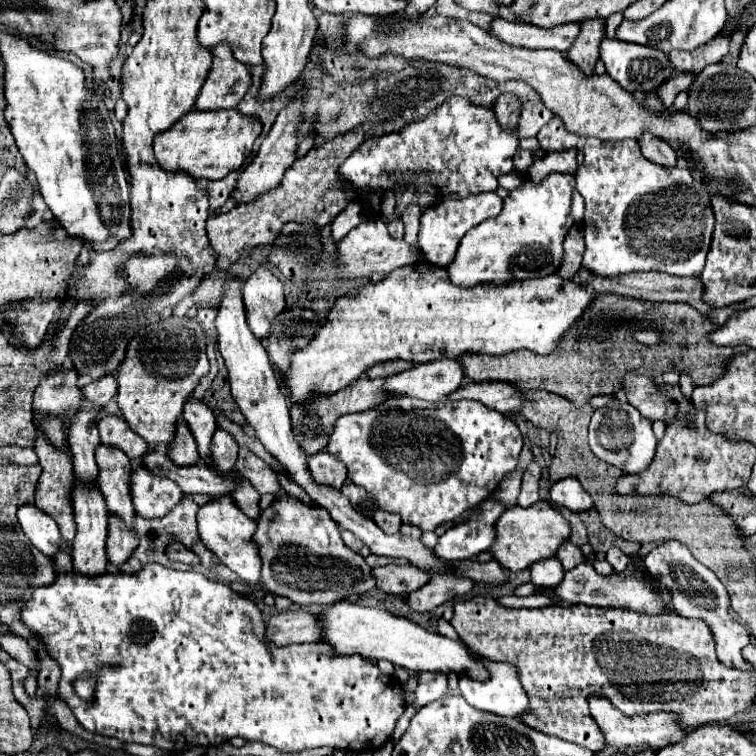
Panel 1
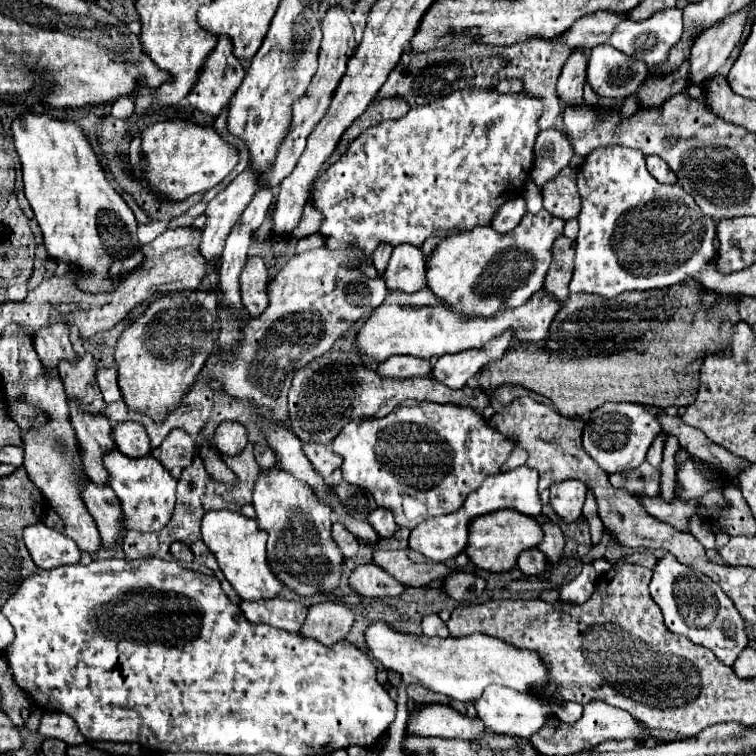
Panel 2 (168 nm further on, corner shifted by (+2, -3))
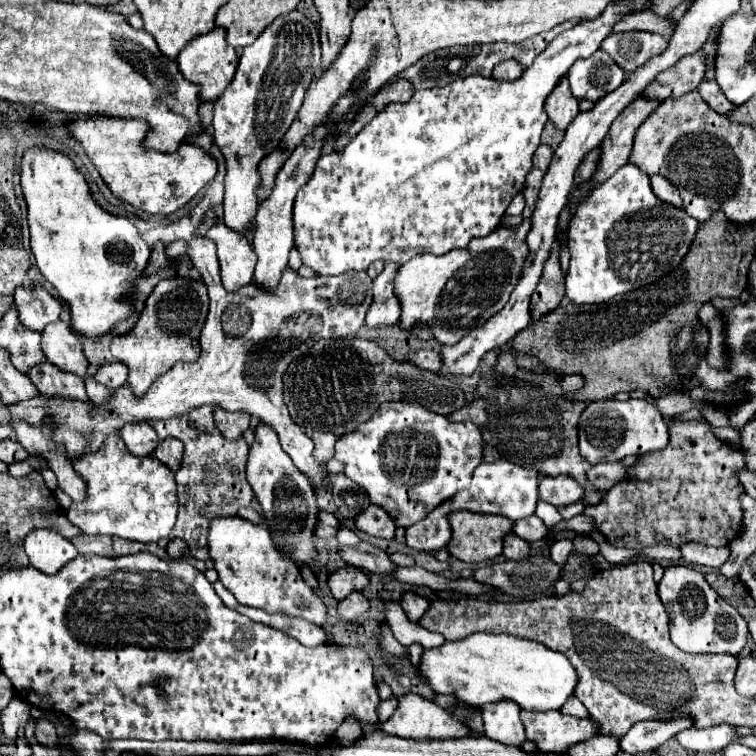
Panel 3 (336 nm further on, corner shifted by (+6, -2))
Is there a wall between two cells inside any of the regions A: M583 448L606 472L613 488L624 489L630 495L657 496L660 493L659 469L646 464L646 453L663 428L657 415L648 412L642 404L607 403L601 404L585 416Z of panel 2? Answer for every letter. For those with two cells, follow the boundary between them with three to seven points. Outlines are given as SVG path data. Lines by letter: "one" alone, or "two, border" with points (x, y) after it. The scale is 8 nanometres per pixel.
A: two, border (645, 463), (642, 462), (636, 467), (613, 471), (609, 474)

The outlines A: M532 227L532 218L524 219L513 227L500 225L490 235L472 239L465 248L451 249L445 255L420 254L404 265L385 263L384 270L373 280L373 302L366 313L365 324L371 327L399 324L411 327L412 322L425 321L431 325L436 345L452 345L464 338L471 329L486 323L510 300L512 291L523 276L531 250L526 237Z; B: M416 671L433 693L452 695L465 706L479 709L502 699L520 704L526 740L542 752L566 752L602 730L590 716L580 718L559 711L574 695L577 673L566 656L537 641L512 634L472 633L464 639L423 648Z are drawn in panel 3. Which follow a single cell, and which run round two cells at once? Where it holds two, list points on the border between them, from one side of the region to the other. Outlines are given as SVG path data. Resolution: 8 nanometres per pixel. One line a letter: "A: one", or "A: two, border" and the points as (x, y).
A: two, border (401, 266), (397, 270), (394, 280), (394, 291), (401, 305), (399, 323)
B: two, border (523, 710), (541, 710), (558, 710)

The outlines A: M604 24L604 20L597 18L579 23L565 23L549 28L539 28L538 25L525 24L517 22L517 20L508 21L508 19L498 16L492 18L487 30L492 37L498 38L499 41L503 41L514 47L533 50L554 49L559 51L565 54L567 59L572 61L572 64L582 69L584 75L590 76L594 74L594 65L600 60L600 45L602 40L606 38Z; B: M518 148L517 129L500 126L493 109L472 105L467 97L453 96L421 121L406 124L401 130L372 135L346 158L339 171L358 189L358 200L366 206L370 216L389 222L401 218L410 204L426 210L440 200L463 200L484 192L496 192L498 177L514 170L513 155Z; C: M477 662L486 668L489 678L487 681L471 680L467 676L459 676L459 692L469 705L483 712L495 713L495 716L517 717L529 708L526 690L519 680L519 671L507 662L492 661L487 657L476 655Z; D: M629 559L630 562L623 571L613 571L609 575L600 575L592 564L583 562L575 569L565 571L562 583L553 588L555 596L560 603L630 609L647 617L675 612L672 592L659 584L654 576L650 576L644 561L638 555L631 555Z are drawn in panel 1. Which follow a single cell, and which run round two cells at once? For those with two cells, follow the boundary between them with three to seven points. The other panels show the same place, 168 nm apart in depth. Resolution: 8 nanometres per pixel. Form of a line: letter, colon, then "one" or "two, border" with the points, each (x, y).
A: two, border (581, 22), (577, 34), (565, 53)
B: one
C: one
D: one

